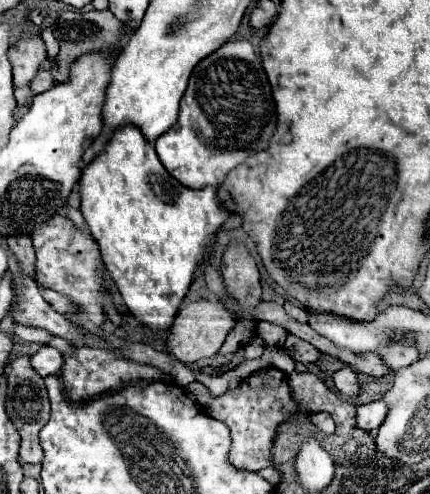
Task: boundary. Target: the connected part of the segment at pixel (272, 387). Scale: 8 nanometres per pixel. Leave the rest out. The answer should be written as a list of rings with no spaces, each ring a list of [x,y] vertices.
[[[260,368],[252,372],[238,388],[226,390],[222,396],[214,396],[202,382],[192,382],[186,386],[186,394],[202,406],[208,416],[224,422],[232,432],[230,462],[236,468],[258,472],[272,464],[272,446],[278,428],[290,422],[300,410],[288,388],[288,376],[278,368]]]

